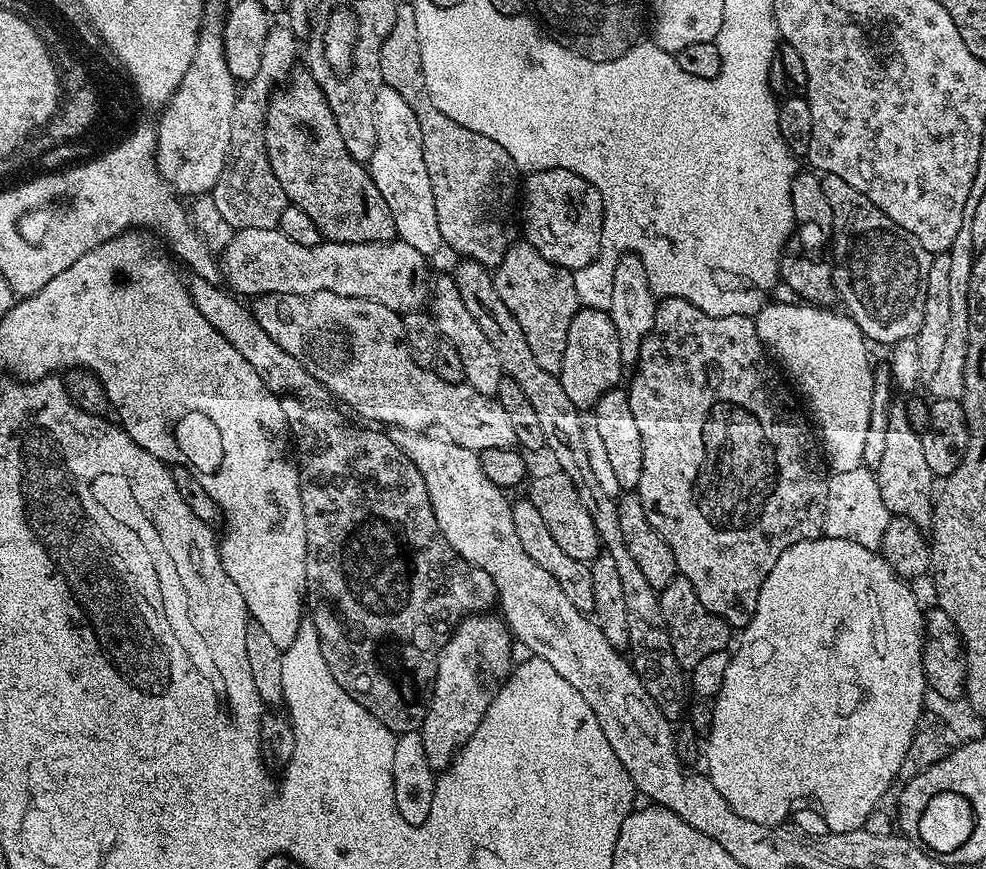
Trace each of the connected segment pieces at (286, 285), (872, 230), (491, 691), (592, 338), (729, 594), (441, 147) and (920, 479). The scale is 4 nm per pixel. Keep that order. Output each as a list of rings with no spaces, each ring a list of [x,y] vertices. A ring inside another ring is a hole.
[[[244,227],[233,233],[220,257],[225,283],[227,280],[231,286],[229,289],[242,298],[255,298],[266,293],[305,296],[326,292],[381,302],[387,309],[403,314],[419,311],[430,296],[429,283],[425,282],[428,278],[428,258],[399,238],[382,243],[334,243],[322,240],[314,246],[303,246],[282,234],[279,227]]]
[[[827,174],[822,179],[822,194],[826,194],[826,202],[830,202],[832,215],[832,285],[836,287],[836,295],[843,311],[852,317],[860,332],[869,341],[877,340],[880,344],[891,346],[900,339],[916,337],[922,326],[922,306],[926,302],[926,274],[930,274],[930,262],[933,253],[927,252],[902,226],[895,224],[866,194],[854,190],[850,182],[838,178],[838,174]]]
[[[469,614],[465,616],[456,625],[446,646],[440,651],[440,657],[436,663],[436,680],[432,684],[432,696],[428,700],[428,713],[424,723],[418,729],[422,746],[426,746],[426,758],[433,770],[443,770],[451,766],[452,759],[460,753],[461,746],[470,739],[474,730],[478,730],[478,722],[482,722],[490,702],[514,667],[514,659],[512,660],[514,637],[503,619],[499,615],[492,615]]]
[[[581,307],[574,314],[570,328],[566,330],[566,352],[562,354],[562,366],[559,375],[562,390],[581,410],[595,408],[598,398],[621,383],[619,372],[625,371],[626,365],[619,353],[617,331],[603,307]]]
[[[663,297],[656,305],[653,328],[641,344],[634,371],[636,373],[633,374],[632,381],[626,384],[626,391],[630,411],[634,414],[634,422],[638,426],[638,435],[642,438],[642,478],[638,489],[642,510],[646,510],[650,526],[666,542],[666,546],[670,546],[677,573],[687,578],[690,586],[694,586],[698,602],[702,602],[702,606],[706,606],[710,614],[716,614],[733,629],[743,630],[754,614],[762,582],[766,582],[766,574],[774,570],[774,562],[778,562],[778,558],[782,558],[782,554],[790,546],[798,542],[817,540],[819,536],[825,535],[824,519],[827,514],[830,472],[826,467],[821,445],[809,421],[800,417],[800,412],[792,401],[793,393],[789,385],[778,375],[769,353],[758,338],[756,321],[752,316],[711,316],[682,298]]]
[[[397,3],[394,26],[382,42],[380,51],[380,73],[384,79],[383,84],[398,90],[406,102],[410,102],[410,110],[418,118],[418,126],[422,130],[422,159],[426,162],[426,174],[430,174],[430,190],[434,190],[434,210],[438,214],[438,230],[442,234],[444,244],[457,252],[457,257],[473,260],[484,265],[485,268],[495,269],[500,264],[506,250],[514,242],[518,232],[518,224],[512,221],[512,207],[518,204],[518,169],[516,164],[494,142],[494,138],[486,138],[486,134],[478,134],[478,130],[470,130],[454,118],[446,118],[442,110],[434,106],[428,96],[428,87],[424,84],[424,71],[422,70],[422,50],[418,46],[418,18],[416,17],[415,3]]]
[[[893,402],[890,406],[890,419],[886,425],[886,447],[882,462],[878,462],[874,473],[882,502],[892,516],[901,516],[922,529],[931,529],[934,477],[930,465],[926,463],[926,450],[922,450],[922,435],[914,430],[914,426],[910,426],[910,418],[903,403]]]

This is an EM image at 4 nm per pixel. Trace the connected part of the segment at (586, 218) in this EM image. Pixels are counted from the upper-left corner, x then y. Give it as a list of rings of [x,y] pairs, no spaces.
[[[551,168],[529,172],[522,180],[522,208],[524,204],[524,224],[522,220],[523,239],[559,268],[584,270],[592,259],[600,256],[600,235],[602,234],[602,198],[600,192],[586,178],[578,178],[570,170]]]

